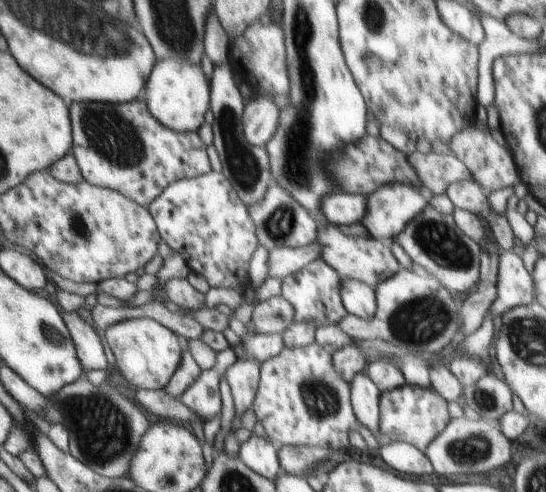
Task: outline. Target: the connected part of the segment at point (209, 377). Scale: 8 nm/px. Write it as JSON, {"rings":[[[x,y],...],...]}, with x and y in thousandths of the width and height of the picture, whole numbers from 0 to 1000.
{"rings":[[[419,703],[401,717],[397,742],[386,754],[374,752],[368,766],[333,803],[332,811],[375,858],[394,852],[408,835],[407,770],[438,732],[434,709]]]}

